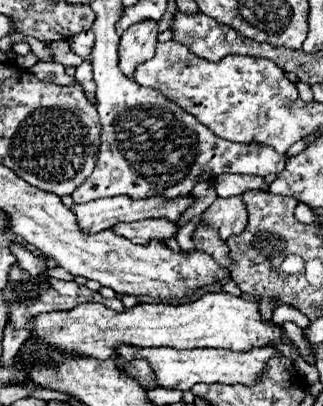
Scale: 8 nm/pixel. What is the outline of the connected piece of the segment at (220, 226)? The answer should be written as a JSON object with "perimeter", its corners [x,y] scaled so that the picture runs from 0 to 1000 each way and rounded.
{"perimeter":[[[746,483],[672,488],[628,527],[622,552],[641,552],[672,567],[678,586],[697,596],[715,581],[752,571],[768,552],[768,522],[752,507]]]}

